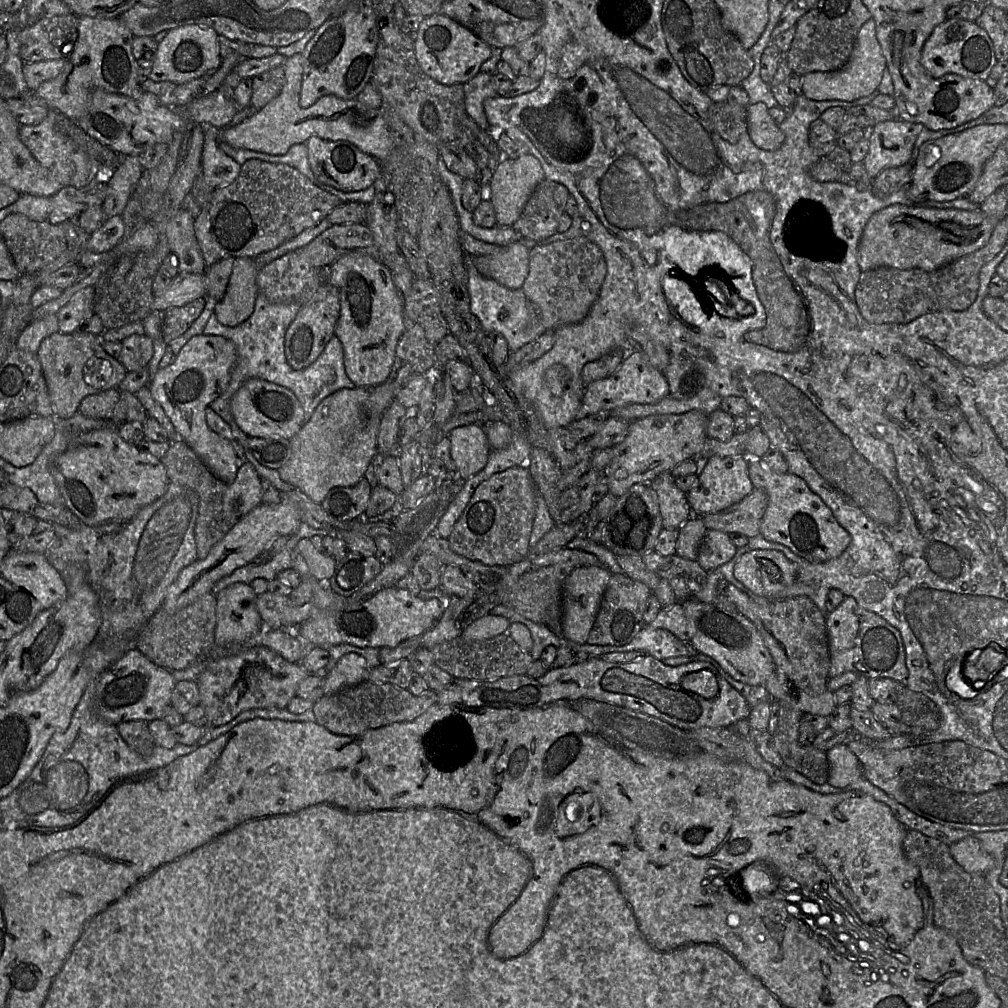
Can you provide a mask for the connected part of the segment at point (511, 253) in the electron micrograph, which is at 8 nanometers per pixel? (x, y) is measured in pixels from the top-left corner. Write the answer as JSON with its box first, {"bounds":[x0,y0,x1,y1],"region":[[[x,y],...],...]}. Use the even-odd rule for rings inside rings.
{"bounds":[473,242,529,289],"region":[[[520,242],[499,247],[497,252],[473,257],[473,264],[482,276],[509,289],[521,289],[529,271],[529,249]]]}

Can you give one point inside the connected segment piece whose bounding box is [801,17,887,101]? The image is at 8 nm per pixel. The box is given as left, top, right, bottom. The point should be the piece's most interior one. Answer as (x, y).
(861, 75)

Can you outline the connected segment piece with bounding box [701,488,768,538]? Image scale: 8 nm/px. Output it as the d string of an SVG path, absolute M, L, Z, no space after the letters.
M754 488L738 503L720 512L701 516L701 518L707 529L727 534L739 533L752 538L761 534L761 521L767 505L767 494L761 489Z

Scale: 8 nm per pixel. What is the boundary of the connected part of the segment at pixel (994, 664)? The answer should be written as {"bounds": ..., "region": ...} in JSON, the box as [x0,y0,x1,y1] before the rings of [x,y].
{"bounds":[963,643,1005,682],"region":[[[990,643],[988,648],[977,649],[972,654],[973,658],[967,667],[968,676],[966,671],[963,671],[964,677],[977,682],[991,682],[996,670],[1005,661],[1004,650],[998,644]]]}

